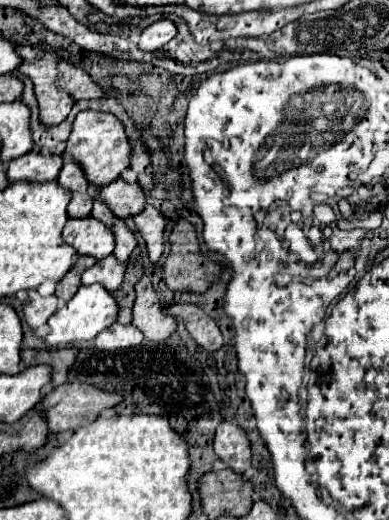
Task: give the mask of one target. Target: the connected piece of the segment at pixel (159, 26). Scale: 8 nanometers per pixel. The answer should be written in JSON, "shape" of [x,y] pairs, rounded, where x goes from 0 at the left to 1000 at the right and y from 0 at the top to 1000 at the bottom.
{"shape":[[[414,37],[388,44],[362,67],[357,67],[357,90],[362,98],[404,98],[424,83],[434,83],[450,71],[455,56],[450,44],[434,37]]]}

